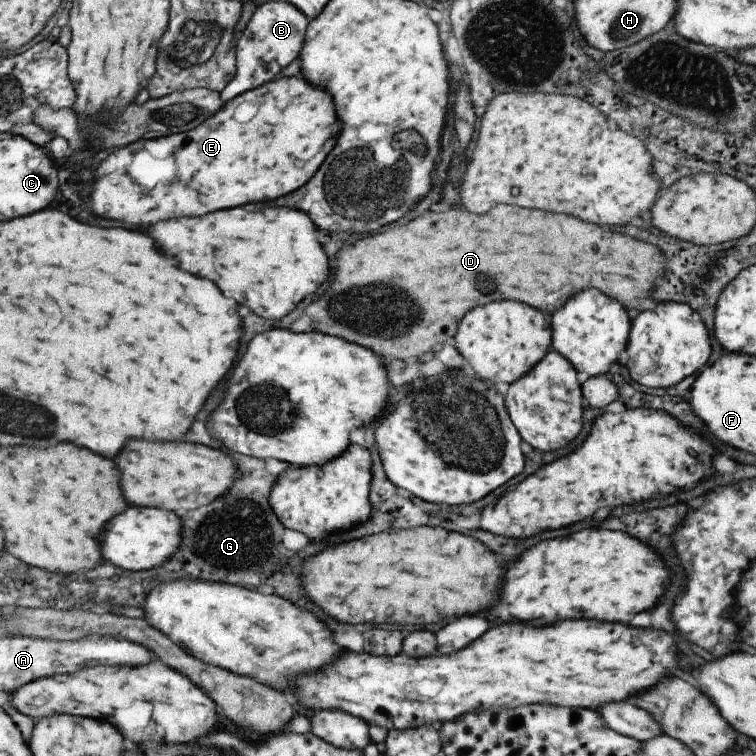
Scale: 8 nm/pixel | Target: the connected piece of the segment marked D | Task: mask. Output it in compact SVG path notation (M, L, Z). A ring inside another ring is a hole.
M496 204L487 214L469 214L467 210L451 208L447 212L421 214L407 224L387 226L379 234L343 244L335 254L335 268L329 284L317 294L317 300L305 308L305 314L313 318L313 331L361 344L383 355L387 362L407 361L449 342L457 332L459 320L485 302L509 298L539 308L541 312L553 312L567 300L567 296L591 286L617 302L627 304L633 298L649 294L661 268L663 258L655 246L623 234L605 232L599 226L581 222L573 216L505 204ZM397 316L405 316L407 320L401 322L407 324L389 322Z

